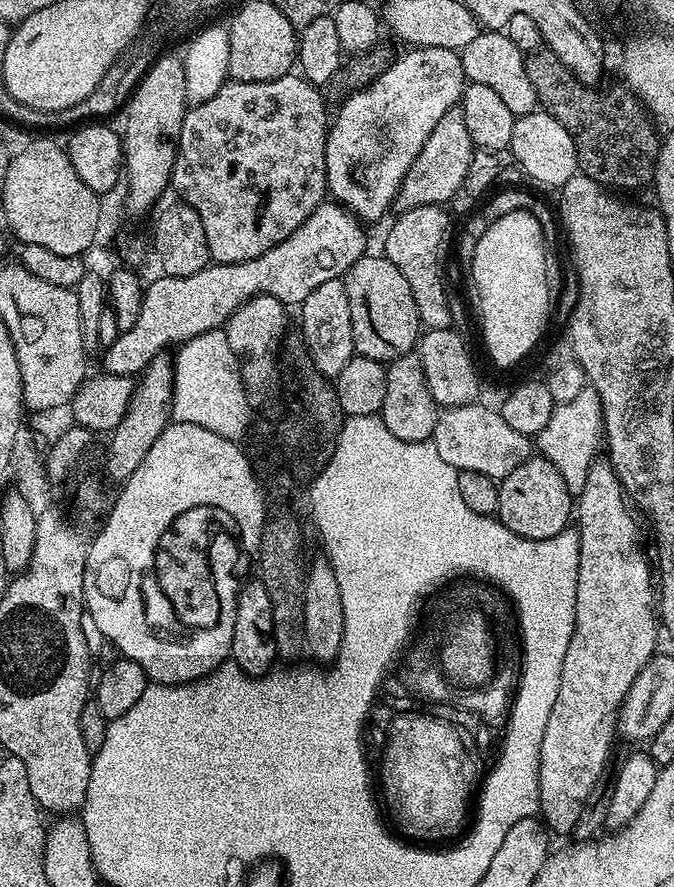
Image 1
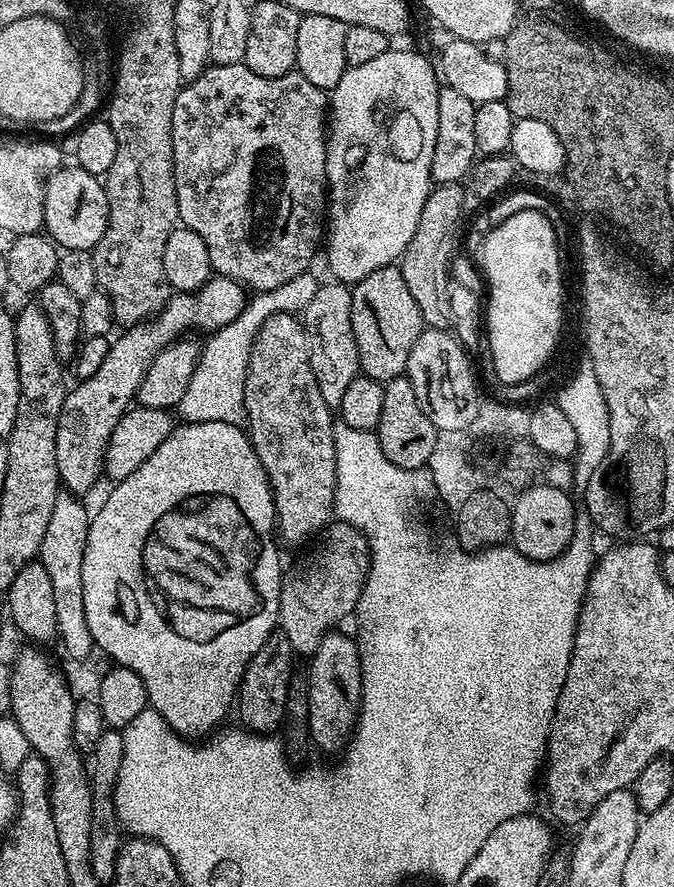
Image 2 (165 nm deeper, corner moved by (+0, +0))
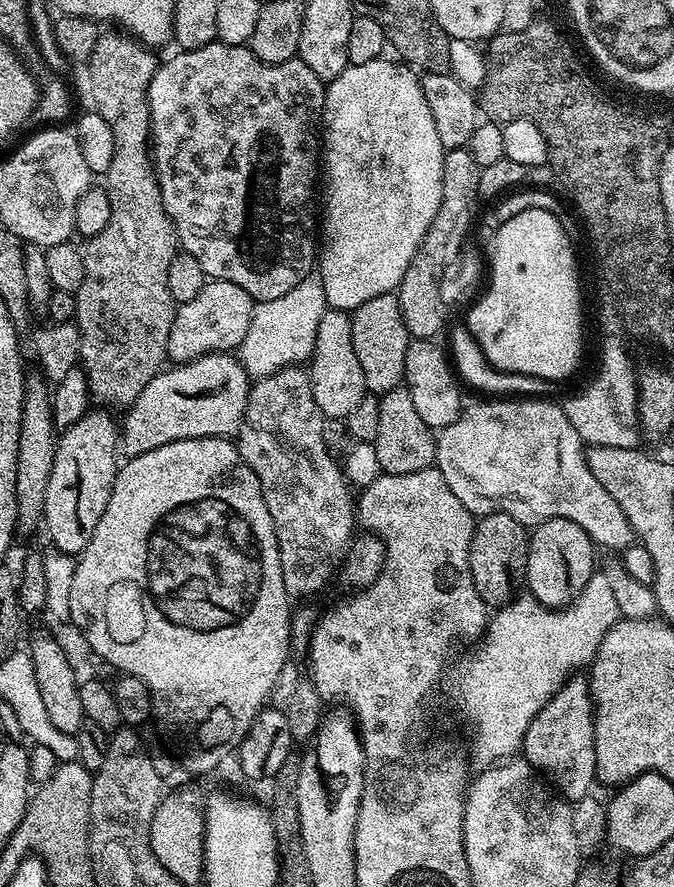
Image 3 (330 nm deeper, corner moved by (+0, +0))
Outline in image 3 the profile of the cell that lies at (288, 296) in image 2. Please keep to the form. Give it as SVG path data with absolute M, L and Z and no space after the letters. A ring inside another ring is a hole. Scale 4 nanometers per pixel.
M316 272L298 282L290 293L257 303L253 307L246 338L238 349L238 358L249 377L257 380L279 369L307 363L317 340L318 324L327 310L325 288Z

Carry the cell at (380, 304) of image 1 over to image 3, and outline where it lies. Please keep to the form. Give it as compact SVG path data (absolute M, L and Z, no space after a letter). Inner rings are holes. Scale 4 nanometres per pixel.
M396 292L378 294L378 298L362 302L362 306L358 306L351 313L351 317L354 355L358 358L358 366L362 366L362 378L366 378L369 393L379 398L390 390L401 387L404 384L406 350L410 337L406 322L402 322L402 306L398 302Z

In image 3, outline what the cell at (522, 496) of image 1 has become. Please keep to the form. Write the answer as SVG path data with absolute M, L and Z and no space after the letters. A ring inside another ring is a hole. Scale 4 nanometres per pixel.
M566 518L543 520L531 529L528 537L528 561L524 567L527 591L539 604L554 610L571 605L594 575L592 551L592 540L578 522Z

